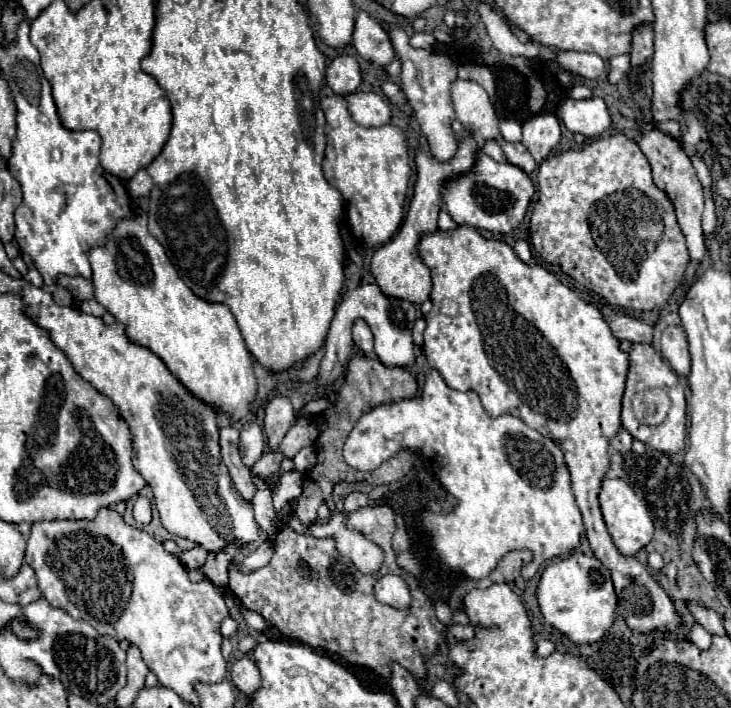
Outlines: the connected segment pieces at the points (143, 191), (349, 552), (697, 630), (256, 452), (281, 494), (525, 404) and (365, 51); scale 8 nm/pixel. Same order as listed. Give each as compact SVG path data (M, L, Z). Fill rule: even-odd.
M142 168L142 170L138 170L138 174L128 182L128 192L130 192L130 196L140 198L140 196L148 196L150 190L152 190L152 178L150 178L148 172Z
M336 510L328 522L310 522L308 534L316 538L336 538L336 548L342 556L348 556L354 566L364 574L374 574L382 564L382 548L366 540L366 536L346 526L346 514Z
M698 624L692 628L692 642L700 648L700 650L708 650L712 644L712 636Z
M250 416L250 420L242 426L240 432L240 456L244 464L250 468L256 460L260 460L262 452L264 452L264 436L256 424L256 418Z
M288 472L282 474L280 478L276 478L276 496L274 496L274 508L278 512L278 516L284 516L284 506L290 500L296 500L302 494L302 474L296 472Z
M460 224L456 230L448 230L448 232L442 232L442 230L434 230L434 232L428 232L420 238L418 242L418 254L422 258L422 262L430 268L430 274L432 274L432 292L430 292L430 298L432 298L432 310L430 314L426 316L426 330L424 330L424 344L422 344L422 350L426 354L426 360L430 364L430 368L438 370L444 378L444 382L454 388L454 390L472 390L480 396L482 400L482 406L486 408L486 412L490 416L502 416L502 414L512 414L512 416L518 416L520 420L524 420L530 428L538 430L542 436L548 436L550 440L556 442L556 446L564 452L564 458L566 458L566 466L570 470L570 476L572 476L572 494L576 498L576 504L582 512L582 522L584 522L584 528L586 528L586 536L588 536L588 542L590 542L590 548L594 552L594 556L610 570L612 574L612 580L614 580L614 588L616 588L616 596L618 596L618 614L624 616L628 628L632 632L662 632L662 634L672 634L676 632L680 626L682 626L682 618L680 614L676 612L672 600L668 598L668 594L658 586L658 582L650 576L648 568L642 566L636 558L628 558L624 554L618 552L616 544L612 542L612 536L610 532L606 530L606 524L604 524L604 518L602 518L602 512L600 512L600 504L598 504L598 494L600 494L600 484L602 484L602 478L606 476L608 468L610 468L610 458L608 458L608 448L610 448L610 440L620 432L622 424L620 424L620 400L622 400L622 394L624 394L624 382L626 382L626 374L628 374L628 368L630 368L630 358L626 352L622 352L620 348L620 340L614 336L614 332L610 330L608 322L604 320L602 312L588 304L586 300L582 300L578 296L578 292L574 292L572 288L564 286L554 274L550 274L546 268L534 264L534 266L528 266L526 262L522 262L516 252L512 250L510 244L506 242L500 242L500 240L490 240L490 238L484 238L476 228L468 226L468 224Z
M358 10L356 14L352 44L364 60L370 60L378 66L386 66L394 60L394 48L388 40L388 32L364 10Z

